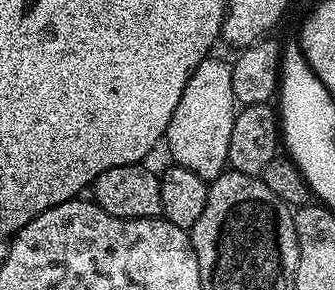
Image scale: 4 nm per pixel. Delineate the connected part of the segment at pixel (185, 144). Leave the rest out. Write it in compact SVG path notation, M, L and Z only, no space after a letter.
M217 55L200 61L191 79L187 79L187 87L183 87L179 107L175 107L175 115L171 115L171 123L163 138L164 144L169 144L169 153L176 164L187 167L187 171L195 171L195 175L208 182L226 172L229 163L231 127L239 112L231 87L232 74L232 64L228 60L220 61Z

